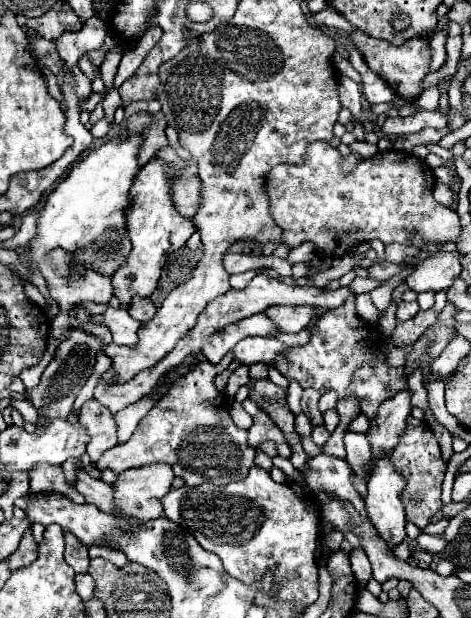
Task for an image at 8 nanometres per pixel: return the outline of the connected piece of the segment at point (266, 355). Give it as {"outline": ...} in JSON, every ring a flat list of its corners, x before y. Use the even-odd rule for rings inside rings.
{"outline":[[250,337,250,339,242,339,242,343,238,343,232,349,232,353,234,359,240,361,242,365,252,365,252,363,272,363,276,355,284,353,286,349,288,347,278,339]]}

